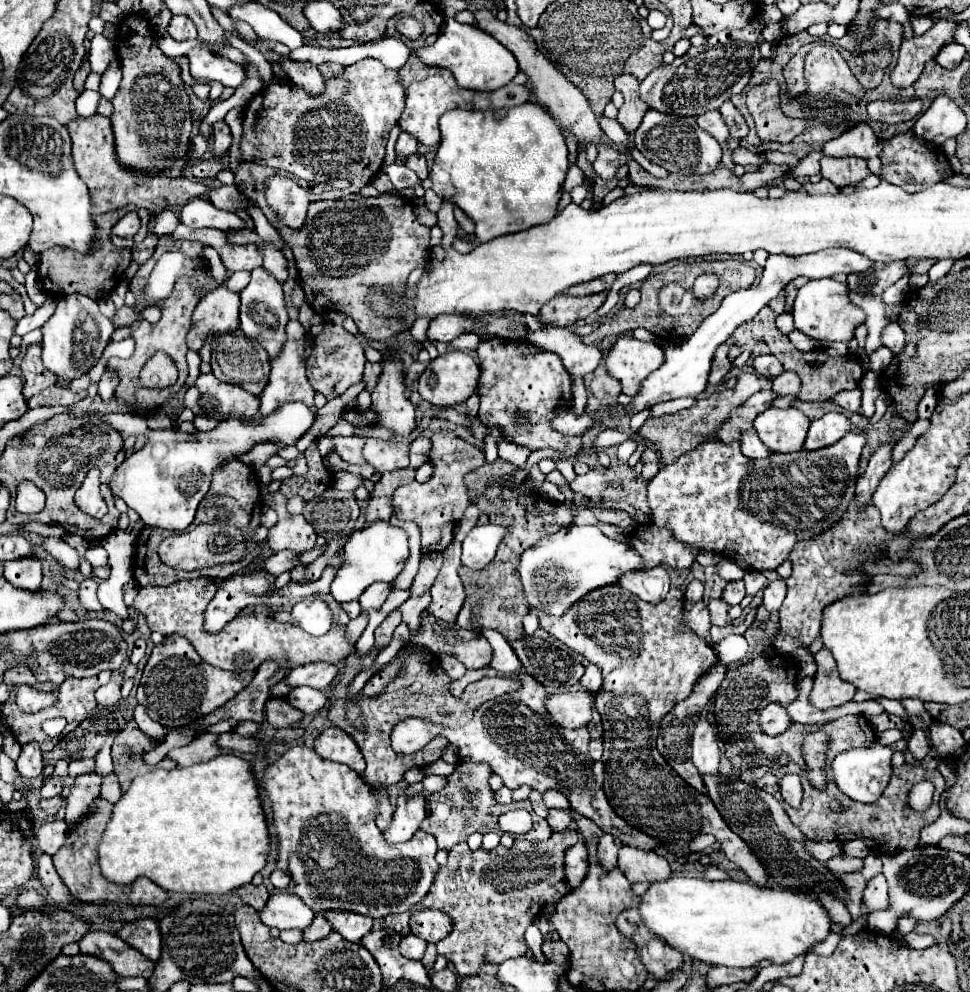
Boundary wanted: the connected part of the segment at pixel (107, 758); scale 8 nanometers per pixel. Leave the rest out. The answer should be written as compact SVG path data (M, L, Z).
M115 736L109 737L94 758L96 764L95 772L101 774L101 776L107 776L114 770L111 756L111 746L114 742L114 739Z

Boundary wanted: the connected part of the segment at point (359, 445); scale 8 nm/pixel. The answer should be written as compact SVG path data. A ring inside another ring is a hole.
M335 436L333 440L335 444L335 452L349 464L357 464L357 466L365 466L367 460L363 458L363 444L365 440L359 438L359 436L349 436L349 438L343 438L343 436Z

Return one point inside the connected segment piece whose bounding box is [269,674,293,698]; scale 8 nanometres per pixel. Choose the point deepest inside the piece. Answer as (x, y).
(280, 690)

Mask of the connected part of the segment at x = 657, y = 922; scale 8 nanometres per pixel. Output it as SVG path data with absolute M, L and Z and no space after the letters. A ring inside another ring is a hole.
M671 876L667 880L651 884L647 892L641 896L637 910L643 920L643 926L651 934L665 940L671 948L681 950L683 954L695 960L731 968L751 968L759 964L763 958L769 958L775 964L783 964L787 960L793 960L795 954L807 952L815 942L821 942L831 928L831 920L821 902L811 900L803 894L795 894L791 890L753 888L753 884L749 882L735 880L709 882L689 876Z

